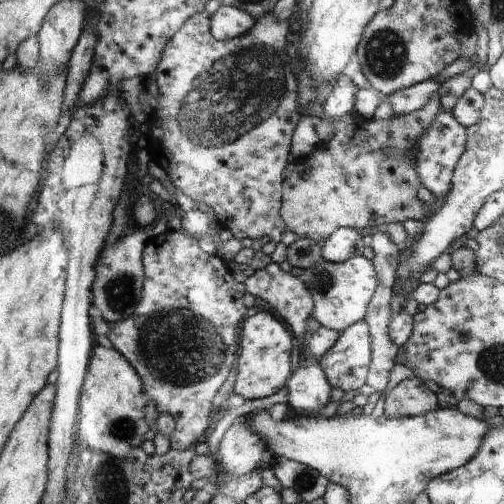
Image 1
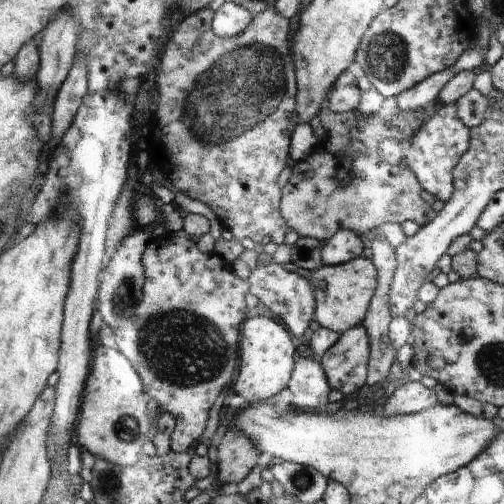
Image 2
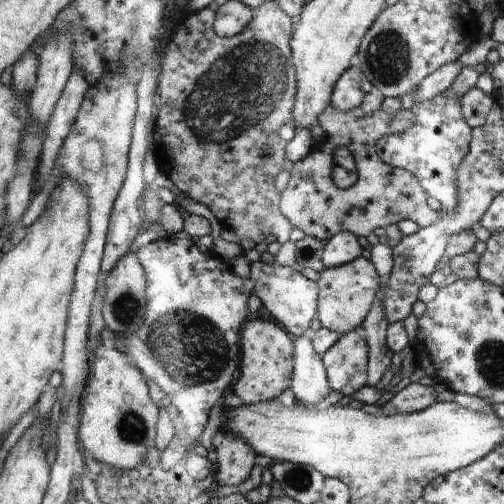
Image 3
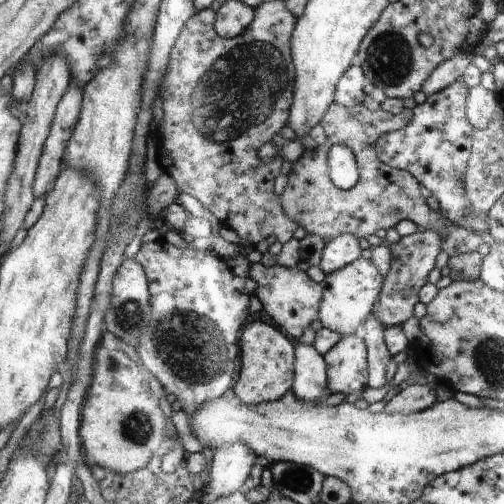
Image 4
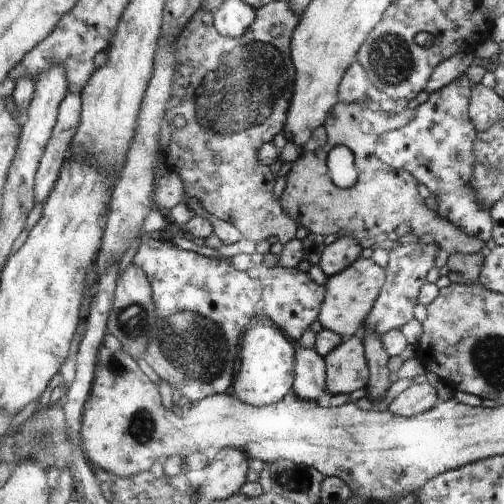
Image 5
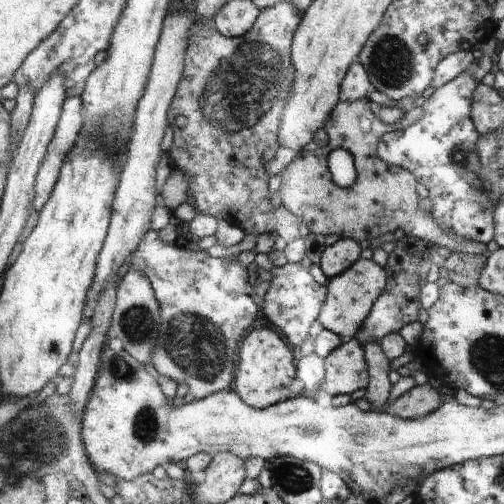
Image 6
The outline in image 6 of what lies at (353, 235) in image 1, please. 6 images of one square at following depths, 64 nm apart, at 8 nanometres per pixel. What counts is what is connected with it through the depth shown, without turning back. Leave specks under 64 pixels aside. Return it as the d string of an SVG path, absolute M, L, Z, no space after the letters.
M341 238L337 244L329 246L323 252L321 268L327 282L331 282L333 278L345 274L345 270L353 268L353 264L357 264L359 260L361 260L361 244L351 238Z

